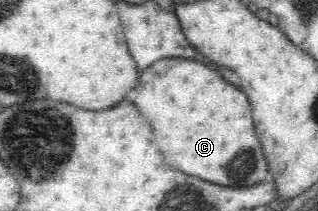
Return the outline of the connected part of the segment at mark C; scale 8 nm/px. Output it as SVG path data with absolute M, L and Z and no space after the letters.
M160 59L142 71L127 101L151 121L157 143L171 167L233 190L270 181L267 160L255 135L249 99L237 85L227 83L196 59Z

